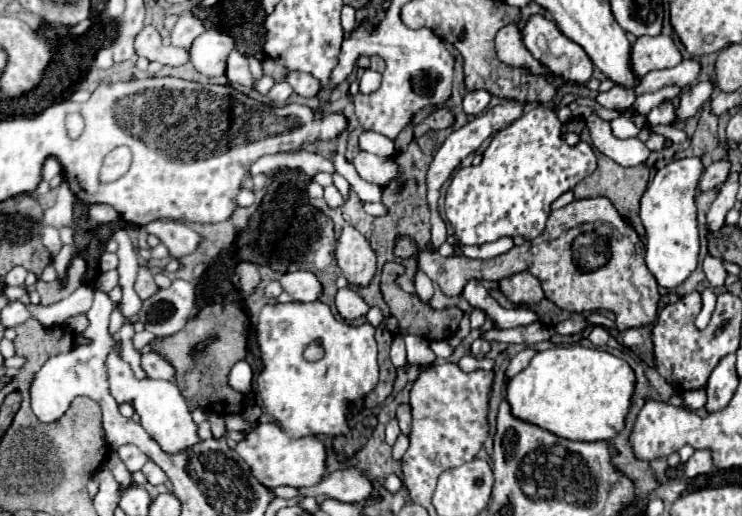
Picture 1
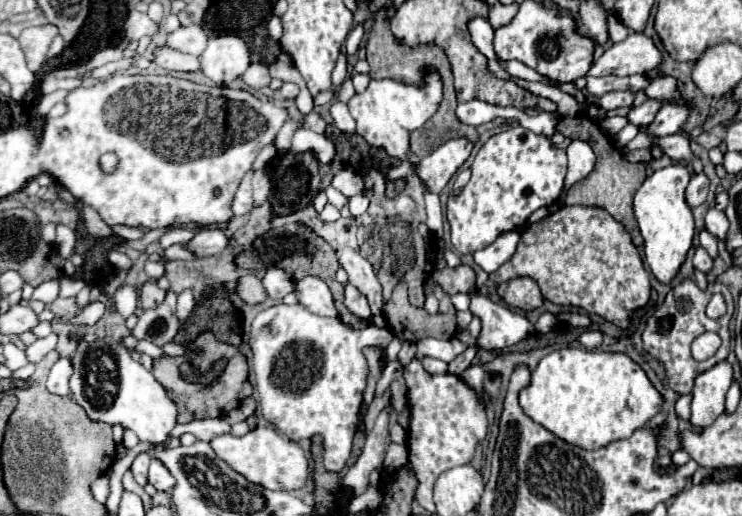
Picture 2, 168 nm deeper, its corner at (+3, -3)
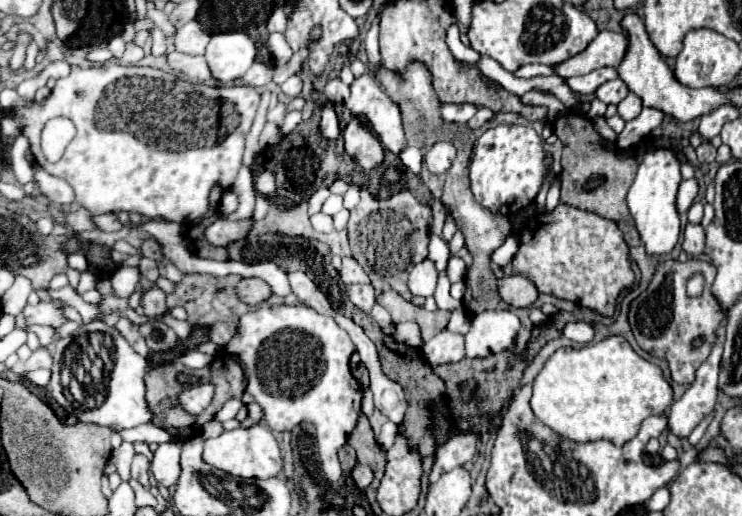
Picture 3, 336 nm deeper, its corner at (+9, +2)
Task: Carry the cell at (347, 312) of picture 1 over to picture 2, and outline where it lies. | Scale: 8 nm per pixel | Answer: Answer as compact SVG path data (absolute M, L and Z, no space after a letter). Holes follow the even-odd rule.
M351 284L345 286L345 306L359 318L369 320L371 318L371 310L369 310L369 302L367 298Z

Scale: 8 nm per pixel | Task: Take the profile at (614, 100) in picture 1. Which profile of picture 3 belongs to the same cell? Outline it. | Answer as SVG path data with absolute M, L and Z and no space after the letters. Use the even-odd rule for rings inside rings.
M615 79L615 81L607 81L607 83L603 83L597 91L595 91L595 97L599 99L599 101L603 101L603 103L621 103L625 97L627 97L627 93L629 93L629 87L621 81L621 79Z

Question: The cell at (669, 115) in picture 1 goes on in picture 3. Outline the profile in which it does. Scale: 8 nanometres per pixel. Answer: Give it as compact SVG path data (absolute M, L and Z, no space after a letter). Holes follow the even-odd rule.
M629 93L617 107L619 107L619 115L625 121L631 121L631 119L635 119L641 113L643 103L641 103L641 97L637 97L635 93Z

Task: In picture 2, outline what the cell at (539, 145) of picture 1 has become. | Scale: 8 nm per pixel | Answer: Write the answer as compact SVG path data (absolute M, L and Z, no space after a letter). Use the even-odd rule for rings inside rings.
M515 124L505 132L493 134L477 152L471 164L471 180L461 190L459 196L449 196L447 204L447 220L451 224L451 242L459 254L473 254L495 242L495 238L503 232L521 228L527 218L541 206L551 206L563 188L563 178L567 172L567 156L565 150L551 144L547 136L533 134L531 130Z

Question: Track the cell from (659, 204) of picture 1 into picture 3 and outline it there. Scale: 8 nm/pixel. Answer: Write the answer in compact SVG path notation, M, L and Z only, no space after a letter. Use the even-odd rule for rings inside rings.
M657 149L657 151L649 151L643 155L635 181L627 193L627 205L635 219L635 227L641 235L641 243L645 245L647 255L671 253L671 249L679 241L681 221L679 221L677 207L675 207L675 195L677 195L679 183L681 183L679 161L673 155L673 151Z

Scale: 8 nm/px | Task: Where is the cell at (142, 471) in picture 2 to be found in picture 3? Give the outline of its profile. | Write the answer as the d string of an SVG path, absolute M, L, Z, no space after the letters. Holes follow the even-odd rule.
M135 455L133 463L131 463L131 477L137 479L143 487L151 487L149 485L149 459L145 455Z

